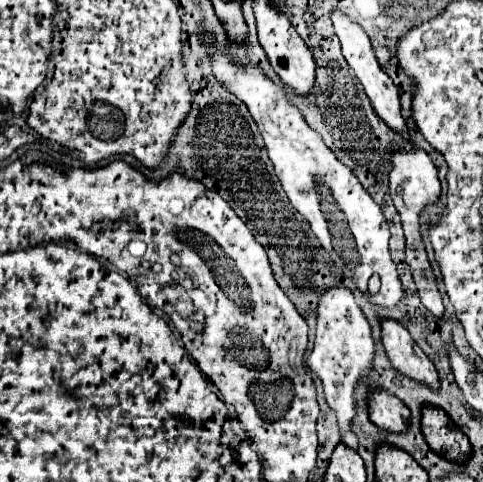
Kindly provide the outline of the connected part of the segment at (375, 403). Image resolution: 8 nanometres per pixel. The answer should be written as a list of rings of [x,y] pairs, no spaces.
[[[373,392],[369,396],[369,418],[381,430],[403,434],[409,428],[409,408],[387,392]]]

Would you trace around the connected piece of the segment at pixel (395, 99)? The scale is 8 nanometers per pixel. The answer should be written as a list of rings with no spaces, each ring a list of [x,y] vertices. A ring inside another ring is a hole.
[[[333,12],[333,14],[331,14],[331,20],[333,20],[333,26],[335,26],[335,34],[337,34],[339,40],[341,40],[343,56],[345,56],[345,60],[349,62],[349,66],[353,68],[357,80],[363,84],[365,94],[367,94],[367,98],[371,100],[371,106],[373,106],[375,114],[377,114],[377,116],[379,116],[395,134],[399,134],[399,136],[403,138],[405,144],[411,144],[411,142],[409,142],[407,124],[405,124],[405,120],[403,120],[403,116],[401,116],[397,86],[395,86],[393,80],[379,68],[377,58],[375,58],[375,52],[373,52],[371,42],[369,42],[369,36],[365,34],[365,30],[363,30],[359,24],[351,22],[351,20],[349,20],[347,16],[343,16],[341,12]]]

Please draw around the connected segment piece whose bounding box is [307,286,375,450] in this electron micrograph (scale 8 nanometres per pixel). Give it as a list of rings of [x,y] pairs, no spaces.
[[[335,286],[329,292],[325,292],[319,298],[315,346],[311,350],[311,356],[307,358],[307,366],[321,380],[325,400],[329,408],[337,414],[341,442],[345,442],[345,446],[349,446],[351,450],[359,448],[359,438],[353,432],[353,418],[357,416],[355,388],[361,378],[373,372],[373,354],[375,354],[375,340],[371,334],[371,326],[363,310],[357,306],[353,292],[343,286]]]

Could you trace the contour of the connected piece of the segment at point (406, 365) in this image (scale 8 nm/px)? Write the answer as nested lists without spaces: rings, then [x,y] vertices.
[[[385,320],[381,326],[381,340],[393,368],[415,382],[427,384],[431,390],[439,390],[441,382],[433,362],[425,358],[425,352],[413,342],[409,332],[395,320]]]

